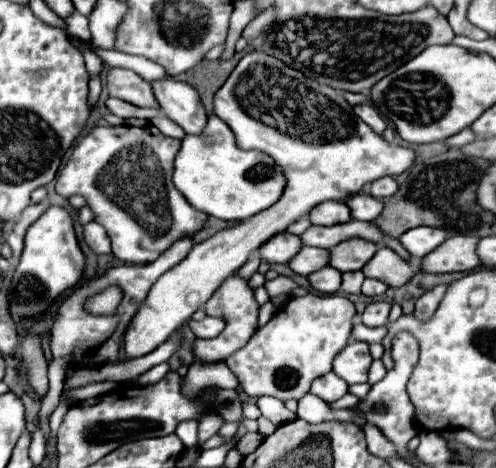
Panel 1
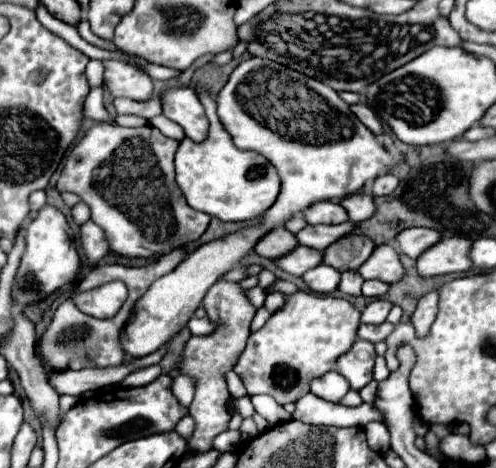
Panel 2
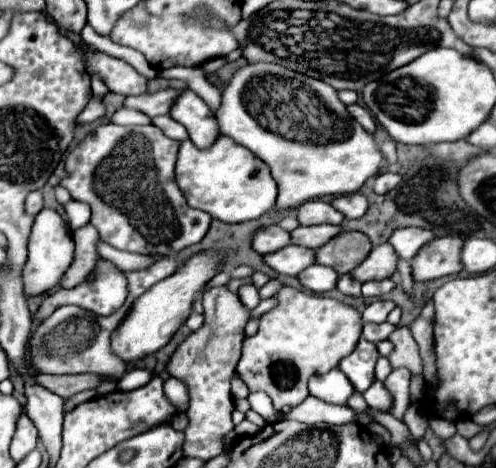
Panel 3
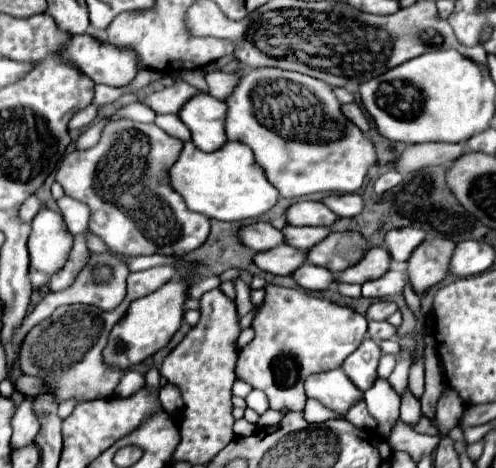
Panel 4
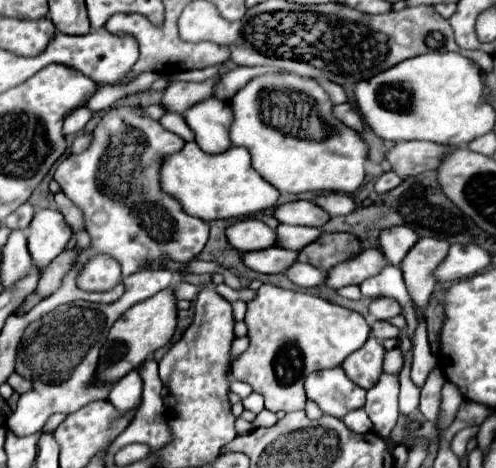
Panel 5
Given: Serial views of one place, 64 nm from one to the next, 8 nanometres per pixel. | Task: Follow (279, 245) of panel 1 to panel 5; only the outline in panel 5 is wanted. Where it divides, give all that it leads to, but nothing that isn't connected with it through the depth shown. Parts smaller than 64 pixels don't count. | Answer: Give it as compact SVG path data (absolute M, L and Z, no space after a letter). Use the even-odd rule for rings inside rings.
M246 218L232 224L226 230L226 236L228 236L228 242L240 252L264 250L276 244L276 232L256 218Z

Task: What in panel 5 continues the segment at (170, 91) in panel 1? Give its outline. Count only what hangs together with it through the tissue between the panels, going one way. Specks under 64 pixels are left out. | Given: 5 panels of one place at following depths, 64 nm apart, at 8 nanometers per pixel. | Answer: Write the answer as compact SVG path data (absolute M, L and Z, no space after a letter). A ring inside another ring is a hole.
M206 98L184 112L186 124L196 136L196 144L208 154L220 154L232 144L228 140L228 128L232 124L232 110L228 102L218 98Z

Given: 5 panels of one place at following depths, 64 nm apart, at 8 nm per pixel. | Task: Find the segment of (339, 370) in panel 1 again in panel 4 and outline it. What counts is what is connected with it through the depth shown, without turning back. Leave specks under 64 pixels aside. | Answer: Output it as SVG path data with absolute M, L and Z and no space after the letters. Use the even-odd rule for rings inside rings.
M366 338L342 364L346 376L354 382L362 392L368 390L376 380L376 366L380 360L380 348L374 340Z

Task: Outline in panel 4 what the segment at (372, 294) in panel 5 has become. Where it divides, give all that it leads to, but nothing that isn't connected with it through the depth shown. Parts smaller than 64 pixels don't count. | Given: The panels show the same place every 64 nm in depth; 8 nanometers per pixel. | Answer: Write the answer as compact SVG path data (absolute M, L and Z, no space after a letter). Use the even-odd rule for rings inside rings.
M388 270L382 278L370 280L362 286L362 296L366 298L386 298L400 294L404 288L404 274L398 270Z

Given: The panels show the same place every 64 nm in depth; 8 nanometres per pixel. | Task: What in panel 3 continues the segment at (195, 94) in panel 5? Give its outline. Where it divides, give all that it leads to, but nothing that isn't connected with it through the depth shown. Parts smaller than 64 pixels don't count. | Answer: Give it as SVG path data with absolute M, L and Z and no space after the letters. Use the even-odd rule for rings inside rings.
M160 90L156 94L128 96L128 98L124 98L124 108L134 108L134 110L144 112L146 116L154 118L160 114L168 114L172 100L176 100L178 94L180 94L178 90Z

